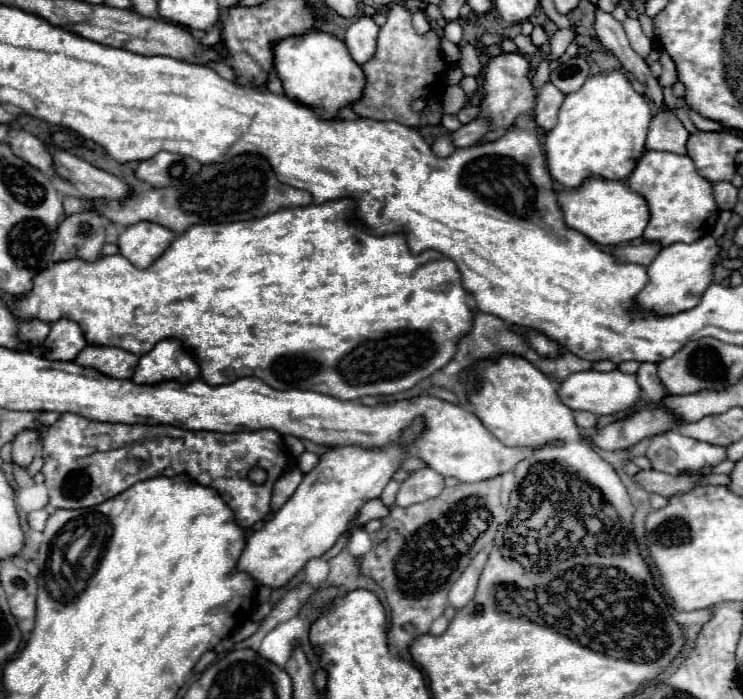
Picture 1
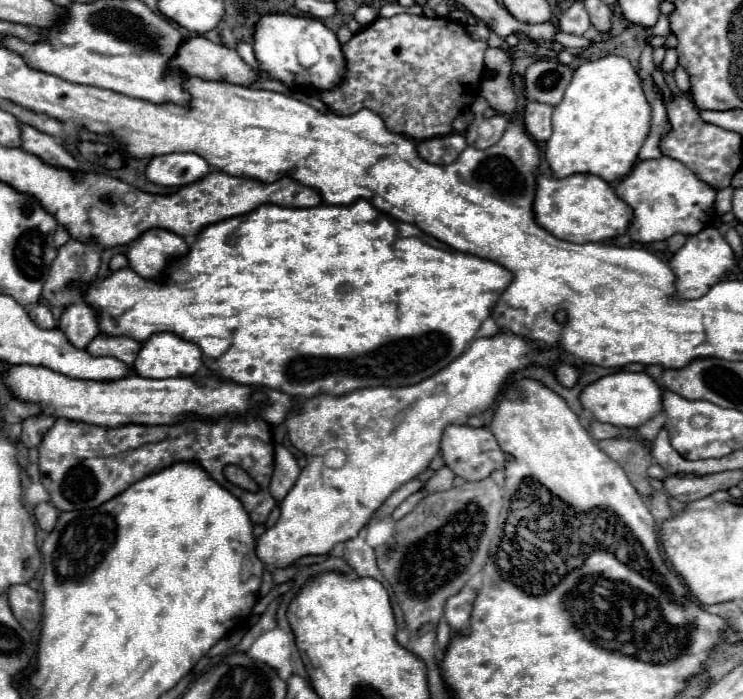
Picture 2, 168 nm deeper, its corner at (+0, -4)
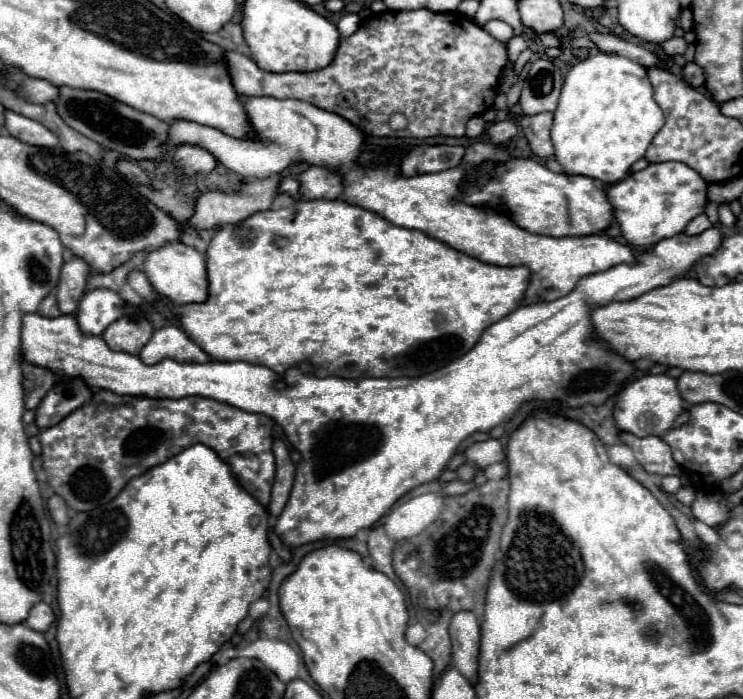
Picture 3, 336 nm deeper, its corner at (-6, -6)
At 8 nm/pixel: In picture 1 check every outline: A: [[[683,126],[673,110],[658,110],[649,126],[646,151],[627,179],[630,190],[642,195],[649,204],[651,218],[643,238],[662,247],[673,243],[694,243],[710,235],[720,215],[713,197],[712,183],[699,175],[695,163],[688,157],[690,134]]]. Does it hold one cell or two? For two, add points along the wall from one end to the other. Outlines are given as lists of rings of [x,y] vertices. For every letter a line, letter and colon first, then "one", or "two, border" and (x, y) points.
A: two, border (646, 150), (665, 150), (687, 155)

